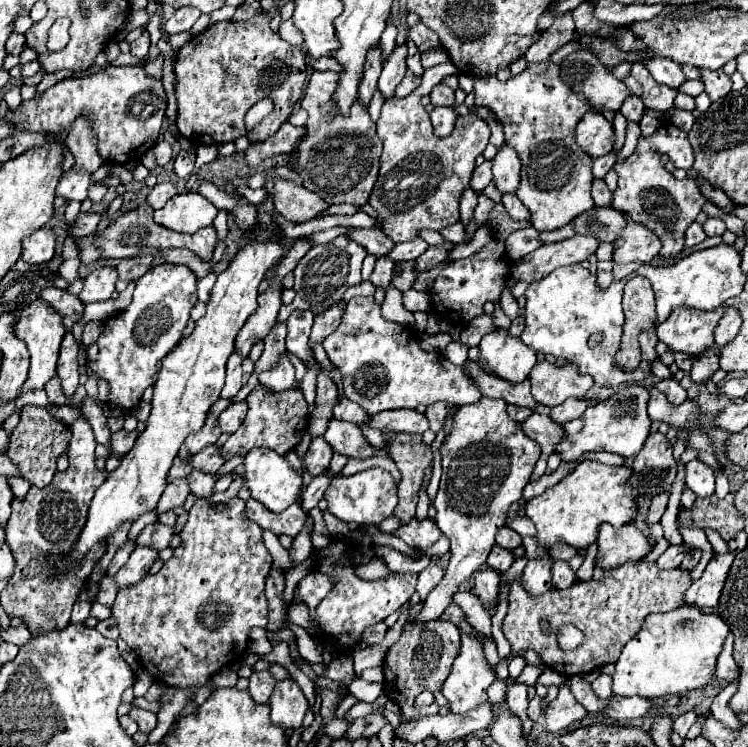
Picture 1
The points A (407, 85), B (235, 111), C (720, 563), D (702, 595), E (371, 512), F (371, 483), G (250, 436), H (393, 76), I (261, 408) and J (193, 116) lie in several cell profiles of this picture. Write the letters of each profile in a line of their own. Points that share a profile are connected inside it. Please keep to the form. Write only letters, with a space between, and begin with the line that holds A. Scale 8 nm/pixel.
A
B J
C D
E F
G I
H

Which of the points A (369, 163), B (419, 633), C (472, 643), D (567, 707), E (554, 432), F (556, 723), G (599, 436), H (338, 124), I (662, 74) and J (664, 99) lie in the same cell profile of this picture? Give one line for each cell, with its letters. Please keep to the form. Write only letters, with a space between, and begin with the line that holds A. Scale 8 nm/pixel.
A H
B
C
D F
E
G
I
J

